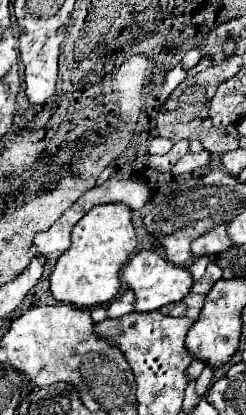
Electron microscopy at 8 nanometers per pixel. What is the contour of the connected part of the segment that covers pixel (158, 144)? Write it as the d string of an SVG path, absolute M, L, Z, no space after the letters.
M156 137L154 141L152 141L152 145L150 145L150 153L152 155L166 155L170 149L172 149L172 141L168 141L168 139L162 139L162 137Z

